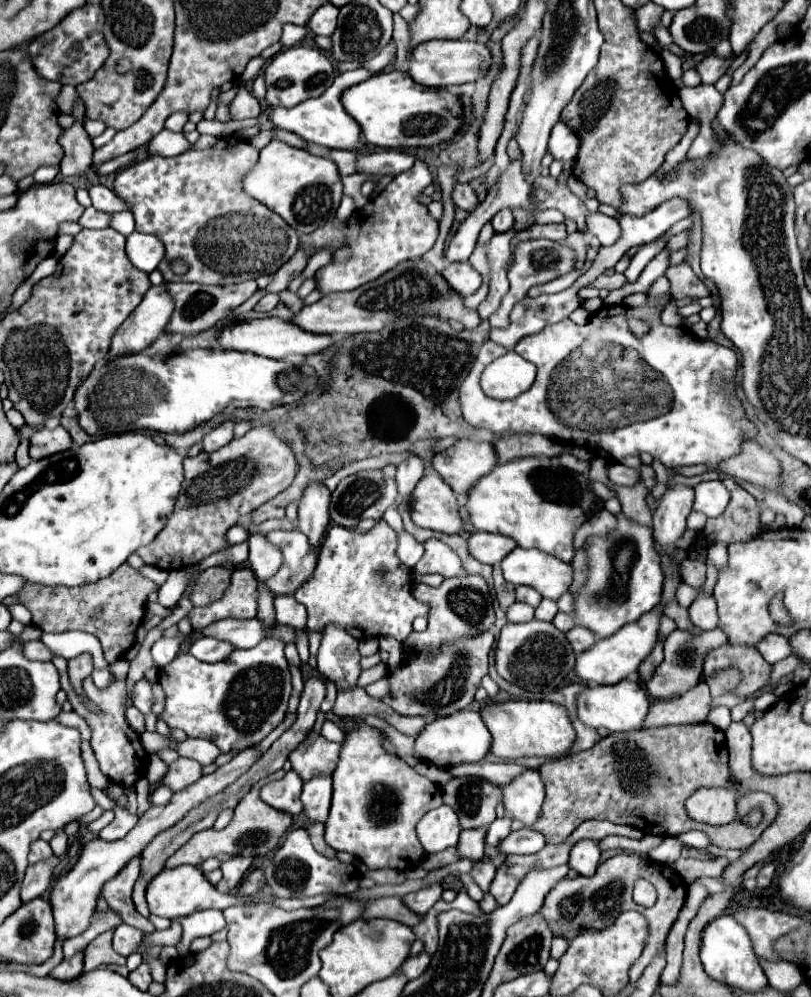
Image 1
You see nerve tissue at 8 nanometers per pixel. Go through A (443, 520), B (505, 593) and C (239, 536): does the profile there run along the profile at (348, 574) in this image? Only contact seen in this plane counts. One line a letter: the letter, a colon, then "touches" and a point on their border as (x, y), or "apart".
A: apart
B: apart
C: apart

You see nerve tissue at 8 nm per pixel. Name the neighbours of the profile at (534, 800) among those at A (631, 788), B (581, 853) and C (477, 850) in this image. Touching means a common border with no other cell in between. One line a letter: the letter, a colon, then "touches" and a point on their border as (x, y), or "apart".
A: touches (544, 797)
B: apart
C: apart

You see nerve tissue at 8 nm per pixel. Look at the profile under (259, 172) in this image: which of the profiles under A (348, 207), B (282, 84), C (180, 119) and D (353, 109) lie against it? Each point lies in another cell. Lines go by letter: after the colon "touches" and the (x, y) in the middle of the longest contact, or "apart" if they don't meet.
A: touches (338, 206)
B: apart
C: apart
D: apart

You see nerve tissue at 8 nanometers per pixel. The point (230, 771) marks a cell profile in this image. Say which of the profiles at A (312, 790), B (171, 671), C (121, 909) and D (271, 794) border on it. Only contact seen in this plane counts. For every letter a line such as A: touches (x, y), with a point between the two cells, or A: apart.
A: apart
B: touches (245, 748)
C: touches (117, 874)
D: apart

